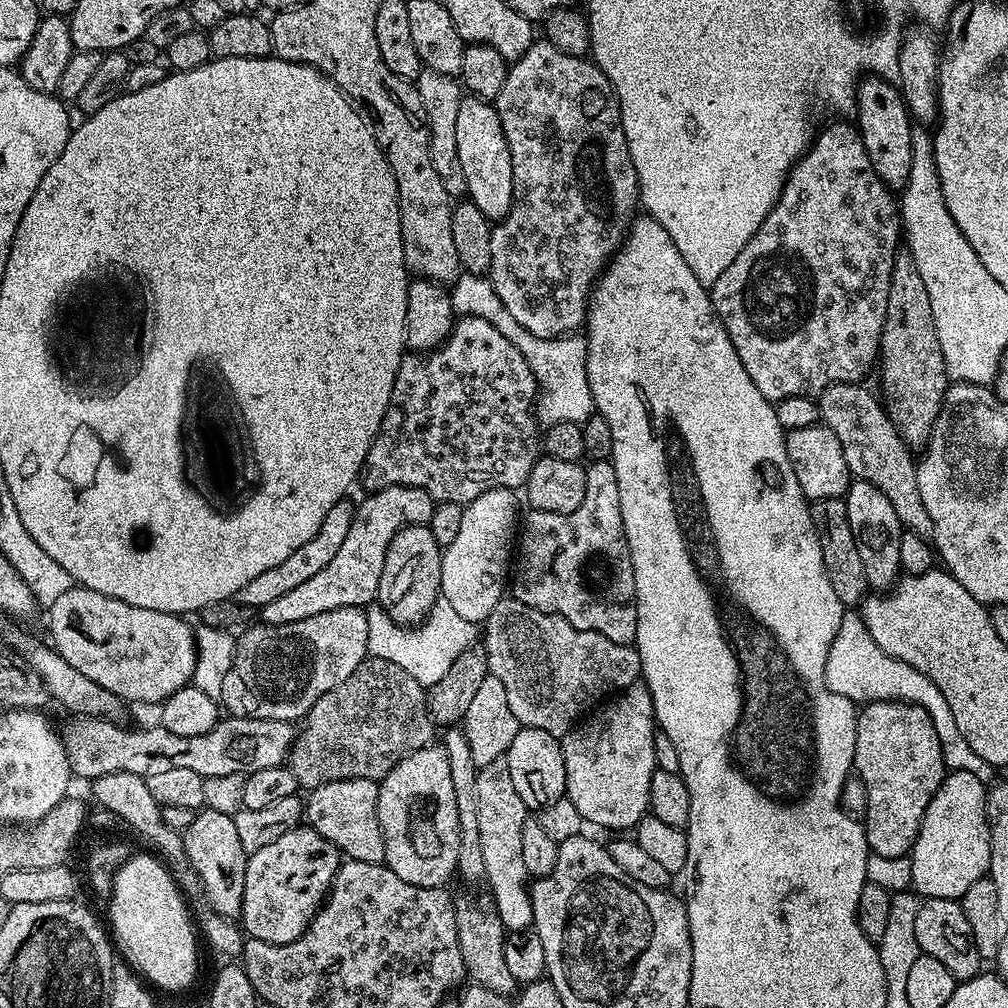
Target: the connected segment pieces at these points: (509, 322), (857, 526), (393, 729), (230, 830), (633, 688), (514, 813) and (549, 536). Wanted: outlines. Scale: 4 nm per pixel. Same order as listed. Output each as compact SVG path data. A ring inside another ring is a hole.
M461 271L460 275L450 285L452 293L452 310L457 317L473 316L486 318L498 334L516 341L522 358L526 358L526 366L536 379L538 393L534 405L537 421L541 425L557 424L558 422L574 422L583 425L584 421L594 415L594 405L590 394L590 378L586 374L586 354L588 344L585 337L580 334L569 334L558 338L538 338L530 334L502 306L498 294L494 294L494 286L487 275L475 276L469 272Z
M853 479L848 486L848 495L843 499L846 502L846 514L850 518L850 530L854 533L854 543L858 545L858 555L866 570L869 589L880 594L887 593L902 576L898 562L898 542L906 529L886 494L882 494L882 490L870 482Z
M371 657L346 678L346 682L338 682L334 690L326 690L318 702L309 710L297 731L296 740L288 751L286 767L292 771L297 785L301 789L311 790L326 782L338 782L346 778L366 778L377 782L394 770L394 766L402 758L406 758L414 750L422 750L433 743L438 732L437 725L432 723L428 713L428 698L425 685L420 684L402 666L394 666L394 662Z
M218 810L197 811L194 822L182 834L182 852L188 855L191 871L200 879L203 899L208 899L207 907L220 916L239 917L249 853L242 850L232 817L218 814Z
M637 682L609 699L595 714L581 719L564 735L566 799L574 802L578 814L582 814L589 825L632 830L646 815L650 778L657 770L654 758L657 731L650 690Z
M507 755L499 756L476 773L478 782L478 838L482 842L482 858L486 862L486 888L492 891L491 903L498 918L502 918L508 932L522 932L532 928L532 894L526 862L522 859L522 826L530 819L530 810L522 802L510 778Z
M611 459L591 461L584 473L586 498L578 510L551 518L523 517L510 592L518 602L566 618L578 630L597 632L610 642L632 644L638 630L636 587L618 502L618 474L614 474Z

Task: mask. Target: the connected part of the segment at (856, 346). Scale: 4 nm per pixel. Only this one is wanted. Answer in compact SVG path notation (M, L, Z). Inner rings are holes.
M851 123L848 124L832 124L815 133L808 151L792 165L784 189L776 199L776 205L762 222L762 226L758 226L754 238L750 238L750 242L742 246L742 254L738 254L738 258L734 258L730 266L726 266L722 278L710 285L714 310L726 334L730 334L730 342L734 342L738 358L742 358L746 374L750 374L750 382L754 382L758 391L773 402L795 396L816 398L832 384L855 384L863 381L863 376L871 368L873 371L880 355L880 339L886 322L886 298L890 298L890 270L894 270L896 254L902 244L901 214L893 193L880 181L878 174L874 174L874 166L870 166L870 154L866 154L866 146L859 131Z

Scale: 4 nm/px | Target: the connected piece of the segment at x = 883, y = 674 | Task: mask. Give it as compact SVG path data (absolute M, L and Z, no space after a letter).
M845 611L842 626L838 626L838 634L834 634L834 642L830 642L830 654L826 654L826 686L834 690L834 694L842 694L857 706L872 704L875 700L902 700L906 704L917 704L934 722L934 730L938 730L938 742L942 746L945 769L953 772L969 772L974 778L988 782L993 779L994 769L987 764L974 750L970 750L970 742L958 734L958 725L954 722L954 714L950 714L950 705L942 698L942 690L926 678L926 674L918 674L914 666L906 666L898 658L886 654L870 638L870 630L866 630L863 615Z

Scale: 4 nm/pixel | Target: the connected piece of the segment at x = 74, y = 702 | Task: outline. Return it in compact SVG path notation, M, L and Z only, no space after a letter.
M19 625L8 627L3 641L10 645L20 656L24 656L34 670L38 671L39 677L46 683L49 697L55 700L66 709L86 718L116 718L122 707L123 701L119 696L112 694L105 687L98 686L96 682L87 678L86 674L81 674L70 662L66 662L51 645L40 643L38 639L26 634Z

